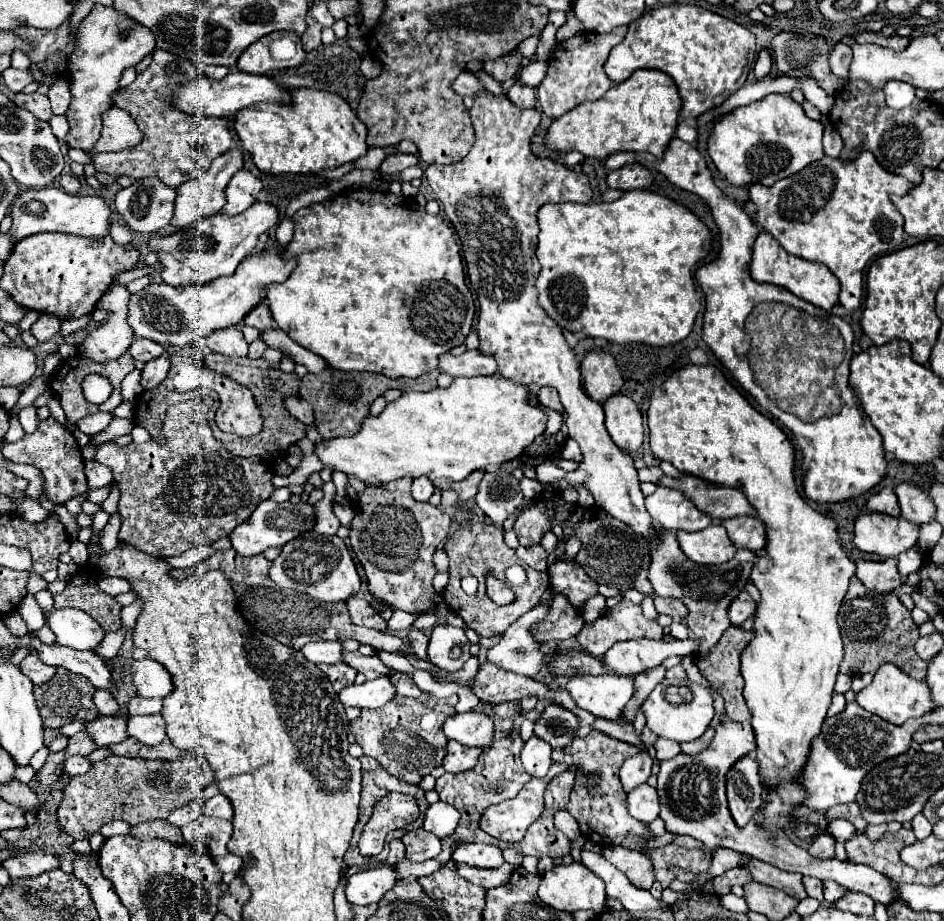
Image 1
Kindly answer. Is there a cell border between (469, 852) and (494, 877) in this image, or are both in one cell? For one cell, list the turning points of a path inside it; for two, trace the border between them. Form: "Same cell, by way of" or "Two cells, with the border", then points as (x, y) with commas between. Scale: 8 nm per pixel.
Two cells, with the border (456, 864), (469, 865), (470, 867), (477, 867), (478, 869), (495, 869), (501, 867), (505, 862)

